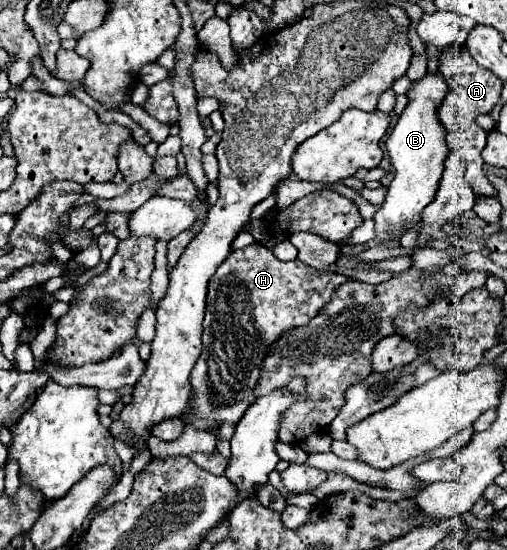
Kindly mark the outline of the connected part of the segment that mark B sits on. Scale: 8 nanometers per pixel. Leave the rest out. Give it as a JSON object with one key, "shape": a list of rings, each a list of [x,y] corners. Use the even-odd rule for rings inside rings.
{"shape":[[[428,73],[420,81],[412,83],[412,89],[408,91],[410,101],[386,141],[390,163],[394,167],[394,179],[388,187],[388,193],[380,211],[374,215],[378,247],[390,249],[388,247],[390,241],[398,241],[408,229],[416,227],[422,219],[424,207],[430,205],[436,197],[438,181],[442,177],[444,161],[448,155],[448,145],[444,139],[446,131],[436,117],[436,109],[442,103],[444,95],[446,95],[446,81],[440,73],[436,75]]]}

